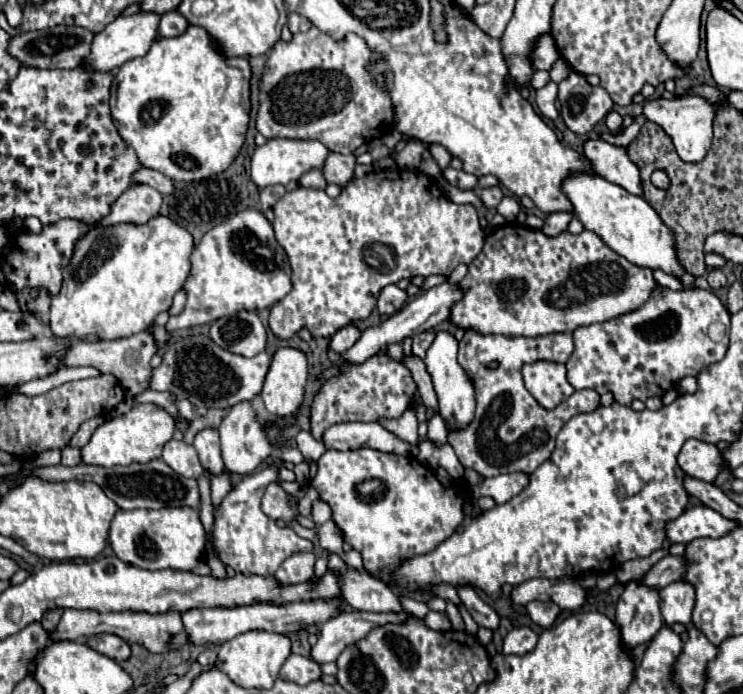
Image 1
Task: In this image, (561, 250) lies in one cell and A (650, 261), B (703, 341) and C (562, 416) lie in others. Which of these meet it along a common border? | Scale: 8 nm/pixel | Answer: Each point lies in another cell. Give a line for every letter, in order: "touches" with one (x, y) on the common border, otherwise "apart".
A: touches (617, 252)
B: touches (617, 316)
C: touches (518, 335)

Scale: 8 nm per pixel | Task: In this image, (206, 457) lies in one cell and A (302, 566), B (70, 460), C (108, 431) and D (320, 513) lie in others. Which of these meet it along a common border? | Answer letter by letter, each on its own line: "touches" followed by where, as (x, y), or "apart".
A: apart
B: apart
C: apart
D: apart

